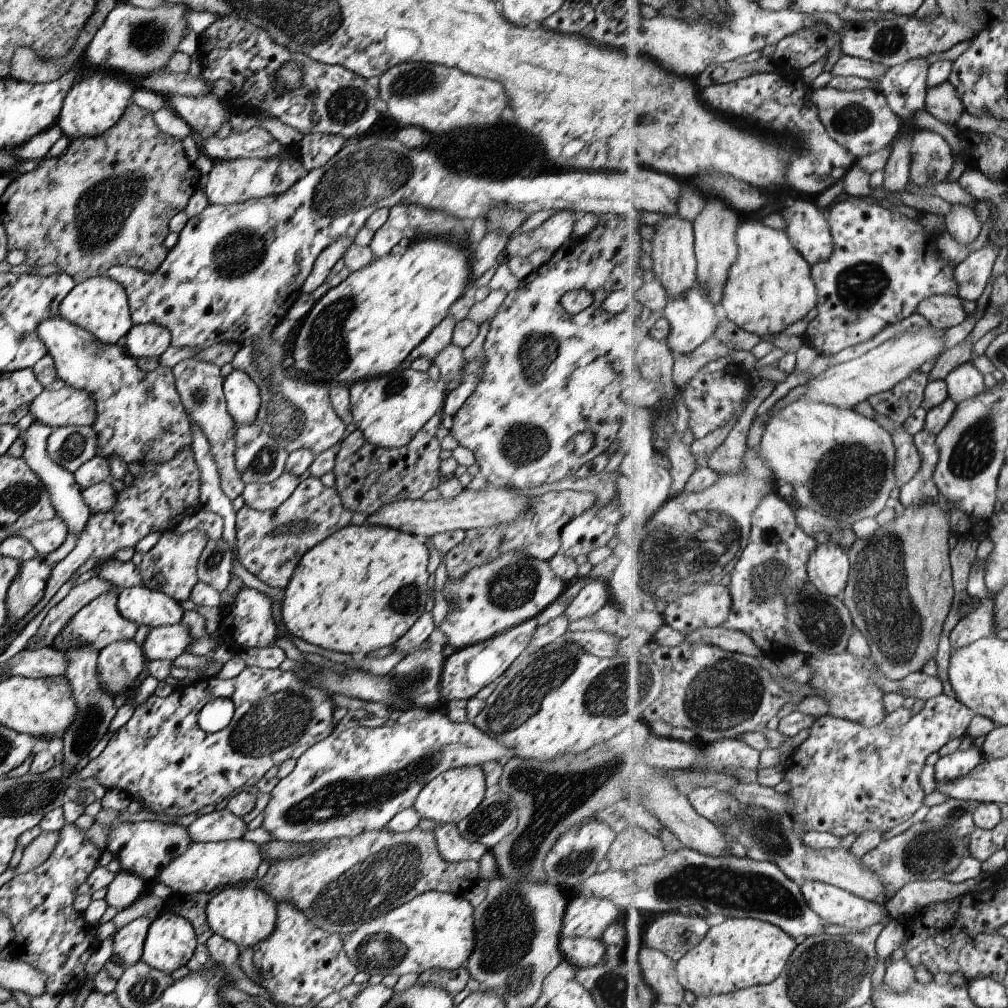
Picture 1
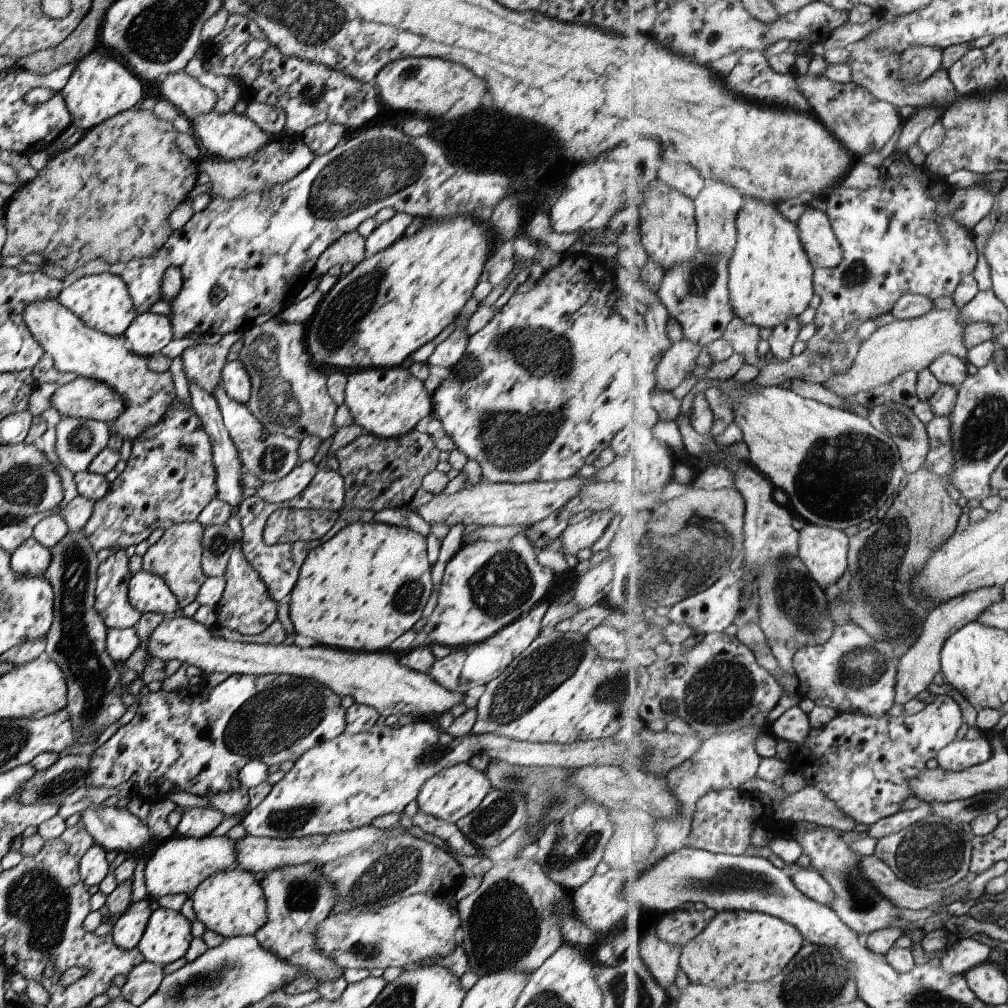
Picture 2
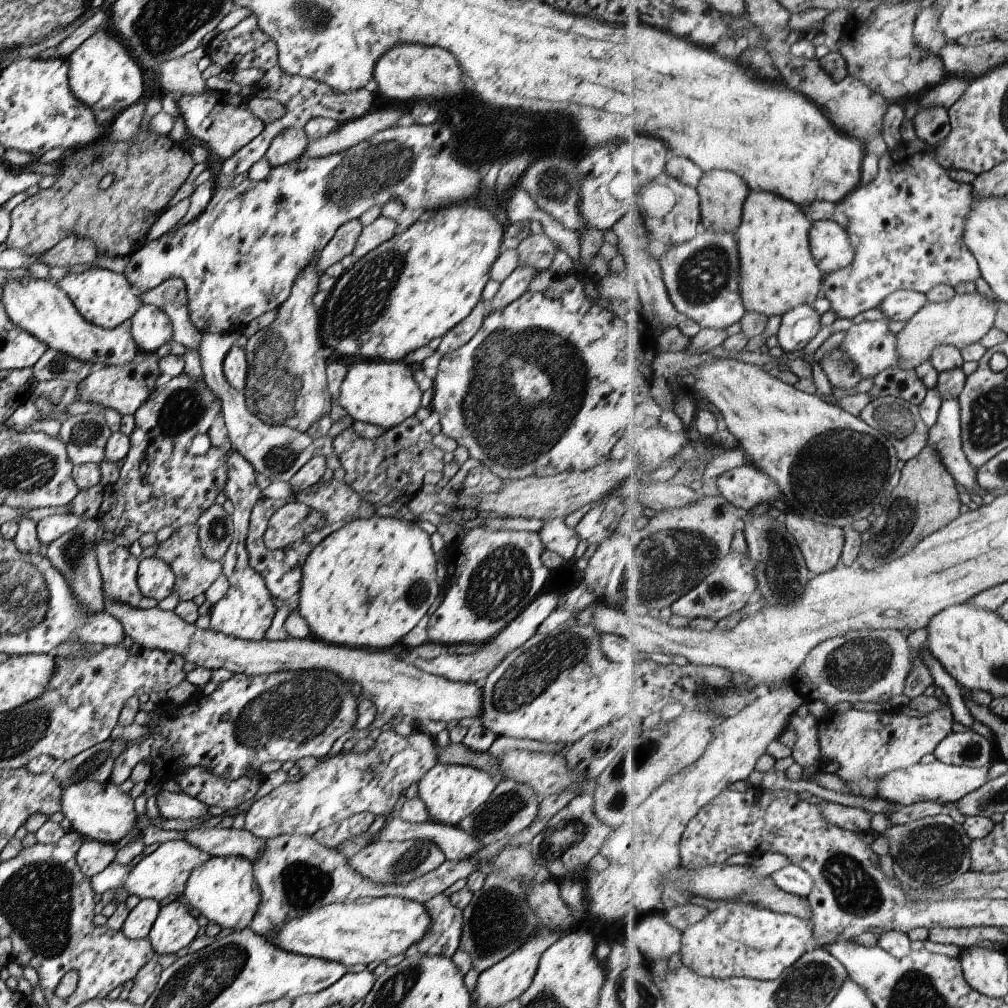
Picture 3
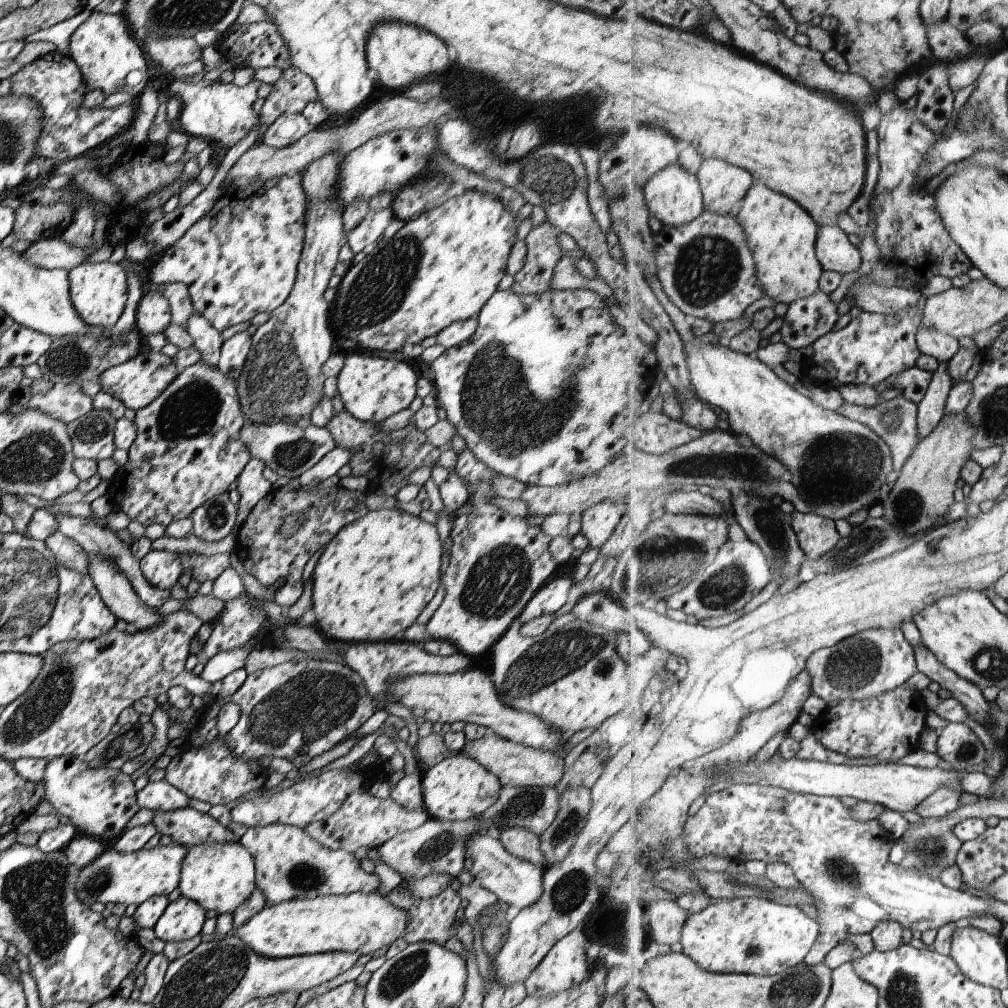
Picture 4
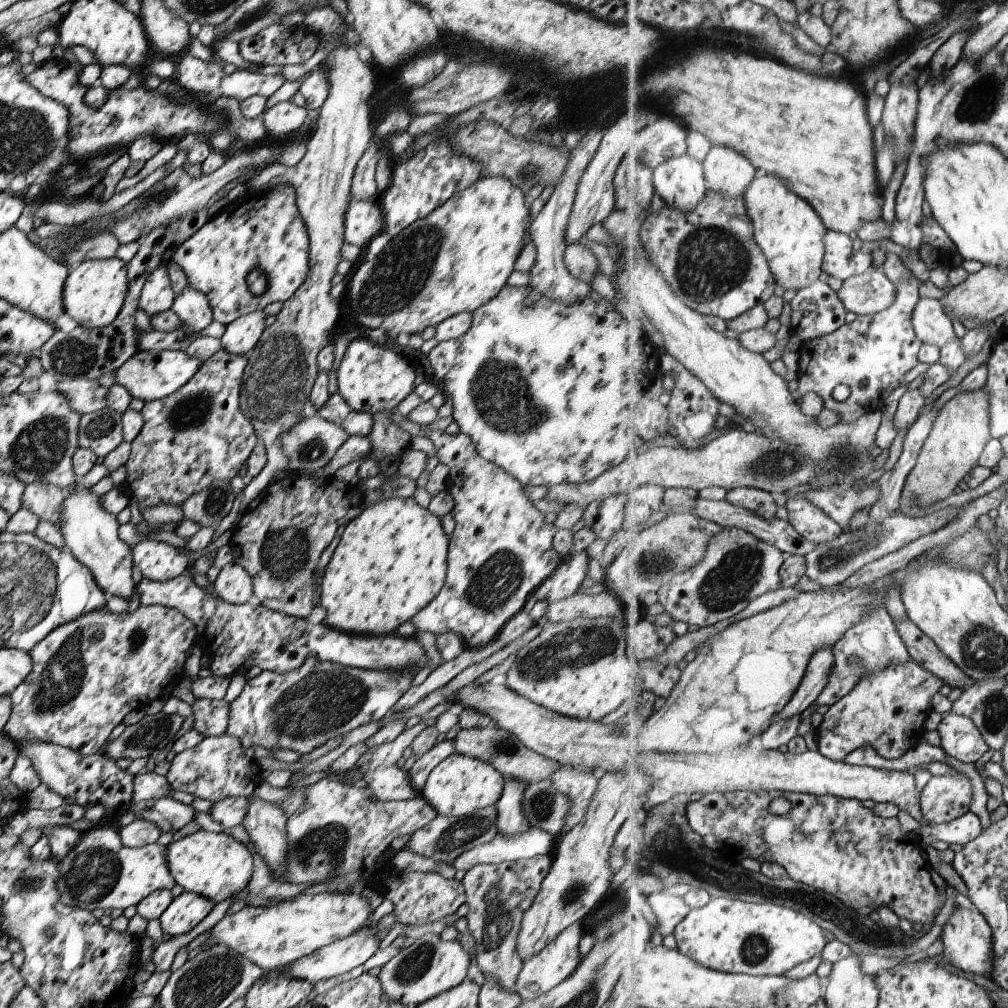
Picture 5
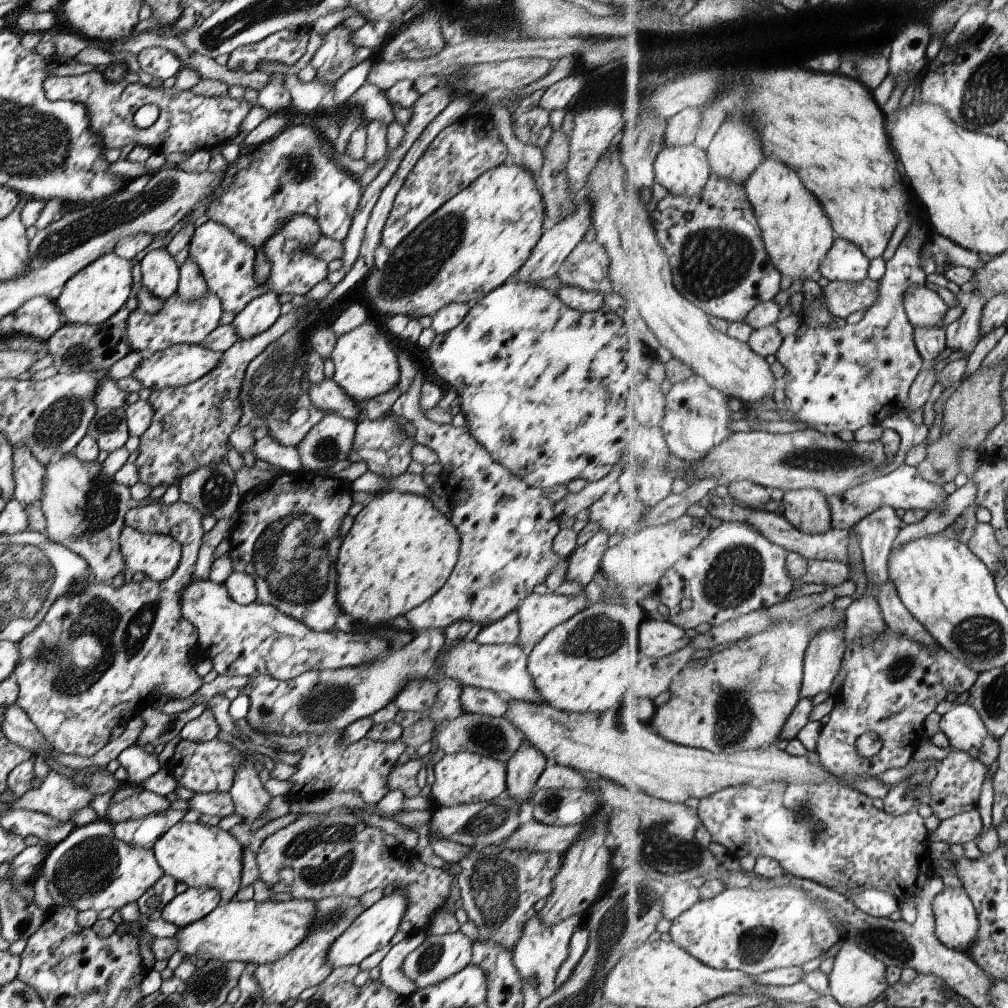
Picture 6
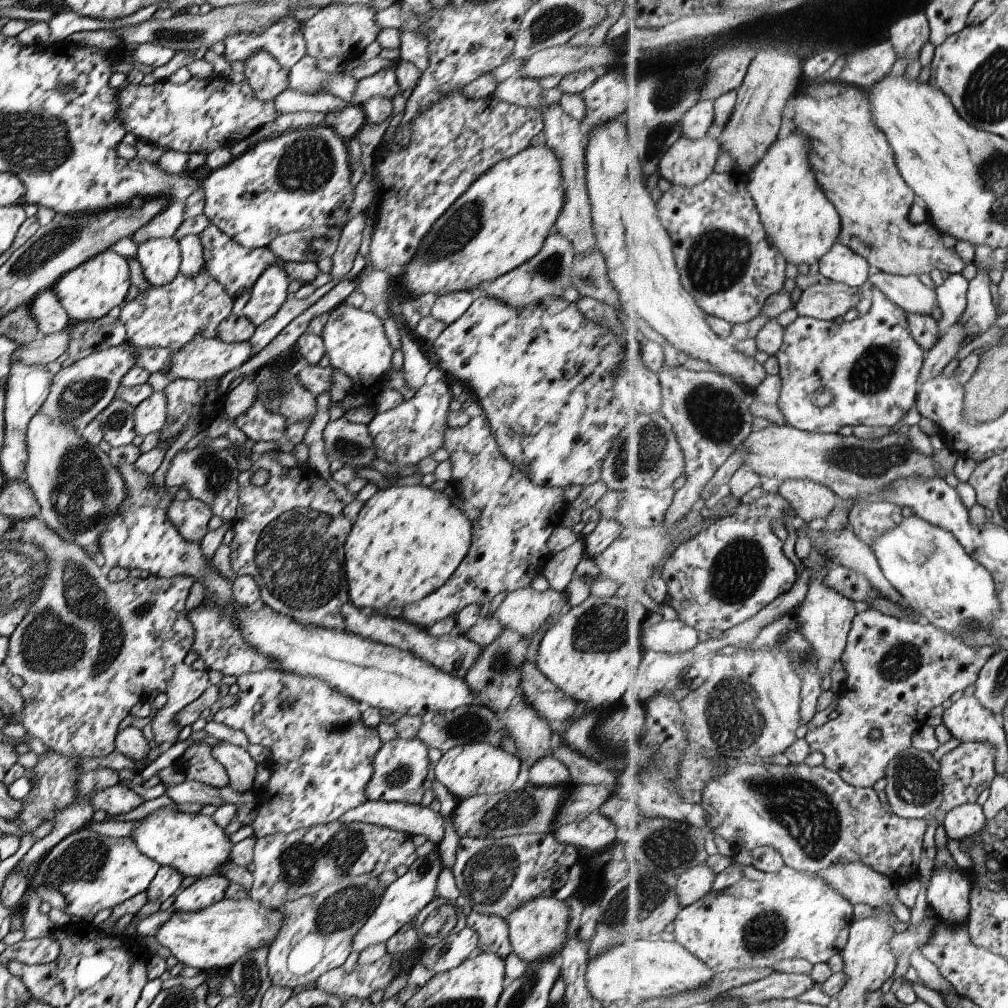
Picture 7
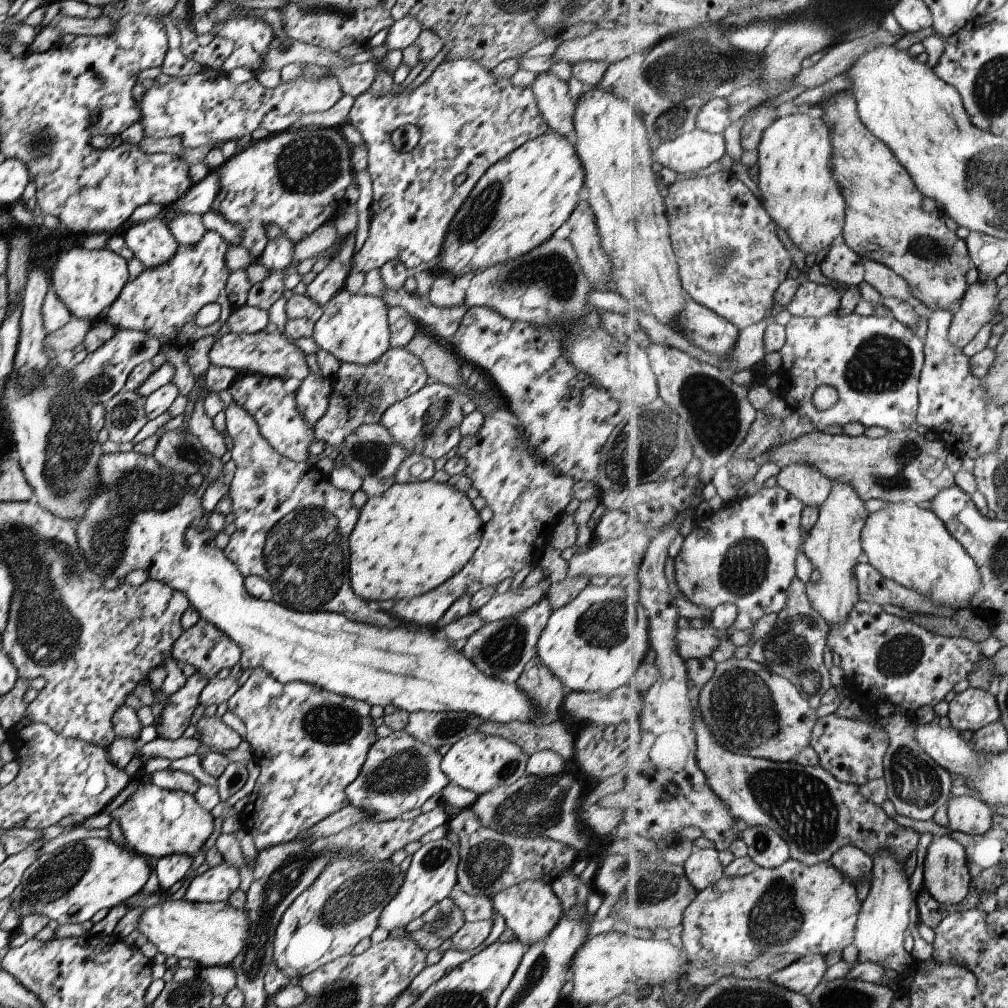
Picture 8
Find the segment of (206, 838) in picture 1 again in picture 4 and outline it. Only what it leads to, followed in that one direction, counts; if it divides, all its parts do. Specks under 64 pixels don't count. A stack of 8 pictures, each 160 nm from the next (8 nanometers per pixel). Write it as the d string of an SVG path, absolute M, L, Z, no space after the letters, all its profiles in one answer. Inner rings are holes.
M165 779L148 782L135 793L135 800L140 808L155 811L174 811L187 807L189 798Z

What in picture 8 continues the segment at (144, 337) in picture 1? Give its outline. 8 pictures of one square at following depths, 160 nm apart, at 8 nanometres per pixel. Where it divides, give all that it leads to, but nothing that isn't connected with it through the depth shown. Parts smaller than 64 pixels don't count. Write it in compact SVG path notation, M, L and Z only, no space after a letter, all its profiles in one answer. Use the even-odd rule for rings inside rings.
M160 218L131 225L123 238L133 257L137 258L145 269L165 265L178 247L167 225Z

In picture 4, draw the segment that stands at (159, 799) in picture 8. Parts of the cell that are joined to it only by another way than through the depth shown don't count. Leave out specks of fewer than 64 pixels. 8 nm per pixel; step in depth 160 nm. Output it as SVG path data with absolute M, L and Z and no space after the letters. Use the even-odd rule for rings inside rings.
M203 843L187 848L180 866L178 889L181 896L196 902L209 915L229 913L247 900L254 886L251 855L237 843Z

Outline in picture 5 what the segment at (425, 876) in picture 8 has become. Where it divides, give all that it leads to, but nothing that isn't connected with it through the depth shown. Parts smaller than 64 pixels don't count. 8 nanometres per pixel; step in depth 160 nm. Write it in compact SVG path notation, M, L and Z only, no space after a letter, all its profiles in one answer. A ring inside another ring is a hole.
M369 923L367 927L363 927L361 930L355 931L355 934L350 934L349 937L336 940L331 944L318 948L315 952L311 952L306 957L298 958L295 962L290 962L288 965L282 967L282 972L286 973L289 979L299 979L300 981L307 981L308 983L316 983L317 981L328 979L331 977L338 977L343 972L350 971L355 966L362 965L367 958L373 956L377 950L378 944L374 935L377 932L377 928L372 929L372 933L369 931Z

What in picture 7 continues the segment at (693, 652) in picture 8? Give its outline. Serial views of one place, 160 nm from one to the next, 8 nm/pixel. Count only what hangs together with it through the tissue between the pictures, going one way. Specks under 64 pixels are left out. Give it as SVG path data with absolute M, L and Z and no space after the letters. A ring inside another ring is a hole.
M654 618L645 631L644 646L646 650L658 653L684 653L695 648L699 642L697 630L681 619L663 620Z

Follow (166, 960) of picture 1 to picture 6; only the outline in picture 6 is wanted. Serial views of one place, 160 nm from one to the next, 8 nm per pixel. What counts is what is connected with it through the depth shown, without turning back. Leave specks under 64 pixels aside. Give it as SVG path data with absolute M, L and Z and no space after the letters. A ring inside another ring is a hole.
M199 886L188 887L182 894L176 894L160 912L163 922L183 928L203 918L221 903L217 890Z

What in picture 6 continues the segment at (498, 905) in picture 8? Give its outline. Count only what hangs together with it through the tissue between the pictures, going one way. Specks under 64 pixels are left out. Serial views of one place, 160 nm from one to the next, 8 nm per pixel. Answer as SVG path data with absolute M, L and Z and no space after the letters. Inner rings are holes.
M536 915L525 922L521 936L513 946L511 961L517 970L519 979L527 980L535 988L535 992L539 994L541 999L547 998L556 990L553 980L555 980L557 968L567 958L569 940L576 930L575 927L579 926L581 926L580 917L575 915L569 916L565 920L553 924L553 926L543 926Z

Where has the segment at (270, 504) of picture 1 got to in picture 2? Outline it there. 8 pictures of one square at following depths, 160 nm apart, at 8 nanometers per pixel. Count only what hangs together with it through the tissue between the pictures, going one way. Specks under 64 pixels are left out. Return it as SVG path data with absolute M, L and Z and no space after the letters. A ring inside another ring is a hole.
M311 461L296 464L283 478L270 483L263 482L256 488L257 495L263 502L280 503L288 501L303 492L313 475L317 472Z

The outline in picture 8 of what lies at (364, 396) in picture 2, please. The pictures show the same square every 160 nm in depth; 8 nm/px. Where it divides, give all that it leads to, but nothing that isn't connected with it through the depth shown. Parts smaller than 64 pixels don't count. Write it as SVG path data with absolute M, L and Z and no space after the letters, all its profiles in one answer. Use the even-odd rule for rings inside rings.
M341 288L323 306L322 316L314 322L311 338L317 348L332 354L340 364L370 365L390 348L387 309L380 298L360 293L351 294Z

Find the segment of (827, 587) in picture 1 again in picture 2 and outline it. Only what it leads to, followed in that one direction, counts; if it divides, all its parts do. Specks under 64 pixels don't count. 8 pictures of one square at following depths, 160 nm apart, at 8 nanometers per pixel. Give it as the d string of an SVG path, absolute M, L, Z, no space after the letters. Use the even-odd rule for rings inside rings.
M805 523L800 532L799 556L813 578L827 588L847 570L850 537L840 529Z

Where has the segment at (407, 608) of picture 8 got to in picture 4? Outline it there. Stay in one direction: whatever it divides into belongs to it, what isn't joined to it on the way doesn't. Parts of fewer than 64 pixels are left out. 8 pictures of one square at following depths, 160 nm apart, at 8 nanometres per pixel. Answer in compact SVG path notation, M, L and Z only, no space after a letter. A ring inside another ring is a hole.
M467 448L456 455L457 462L454 469L468 489L469 501L451 516L452 544L448 566L442 576L445 595L424 627L425 636L438 641L449 641L457 651L474 658L486 653L503 632L516 622L517 616L535 591L549 580L556 564L548 551L551 538L541 532L538 526L529 526L525 519L511 516L485 501L486 497L495 496L490 483L493 472L481 464Z

